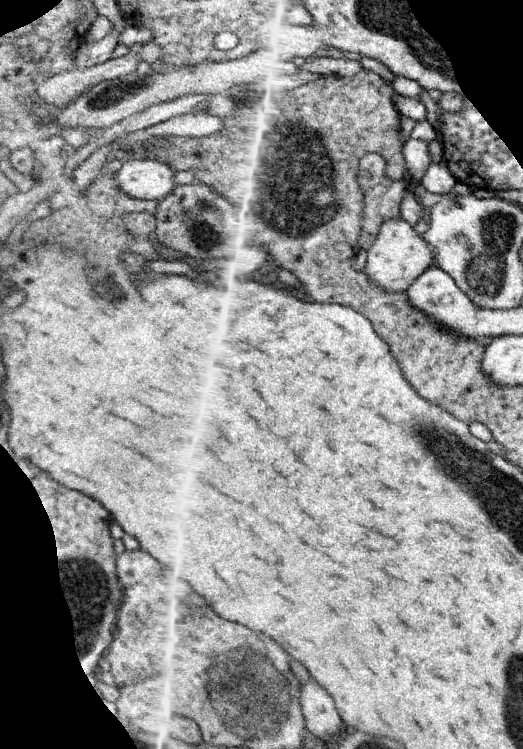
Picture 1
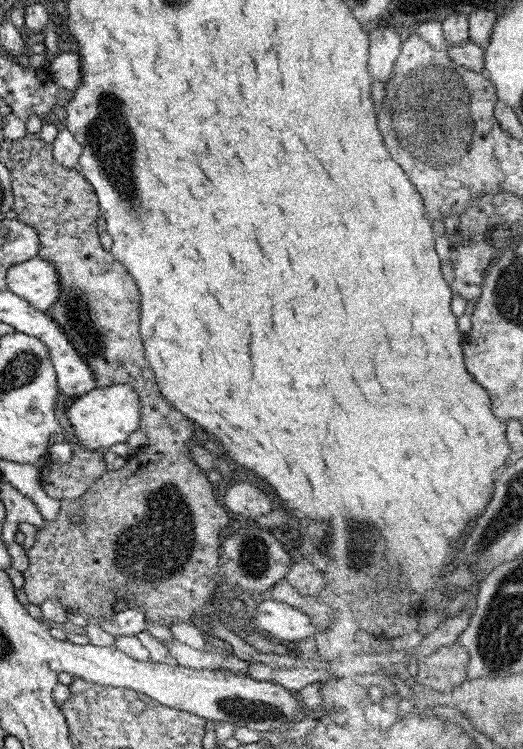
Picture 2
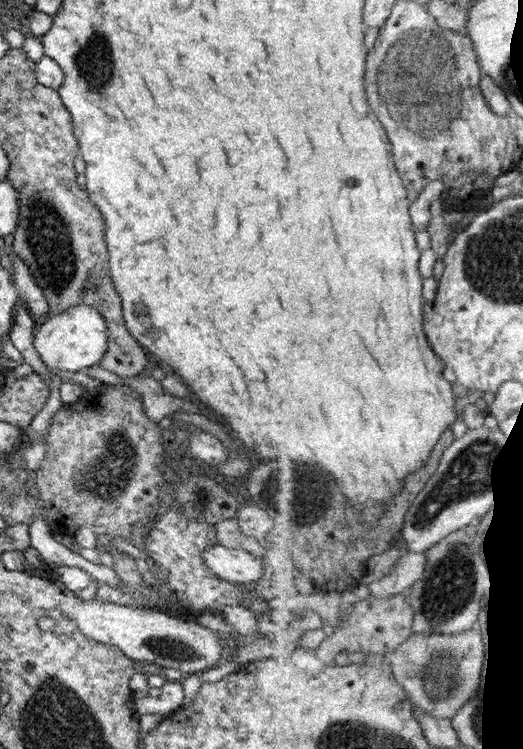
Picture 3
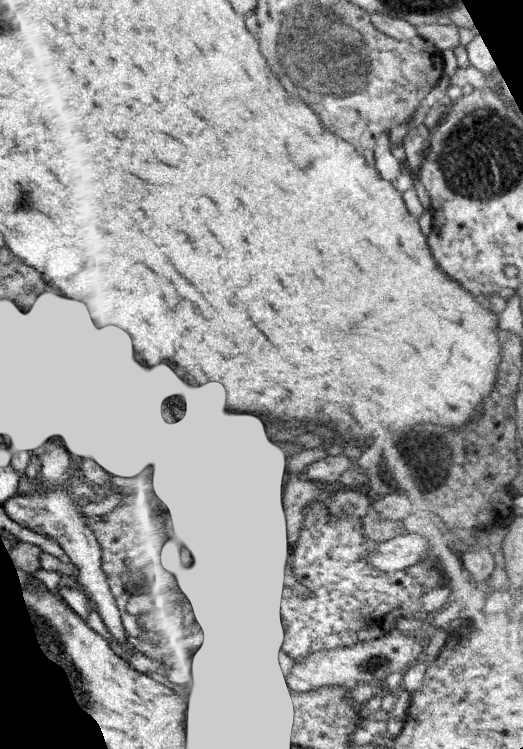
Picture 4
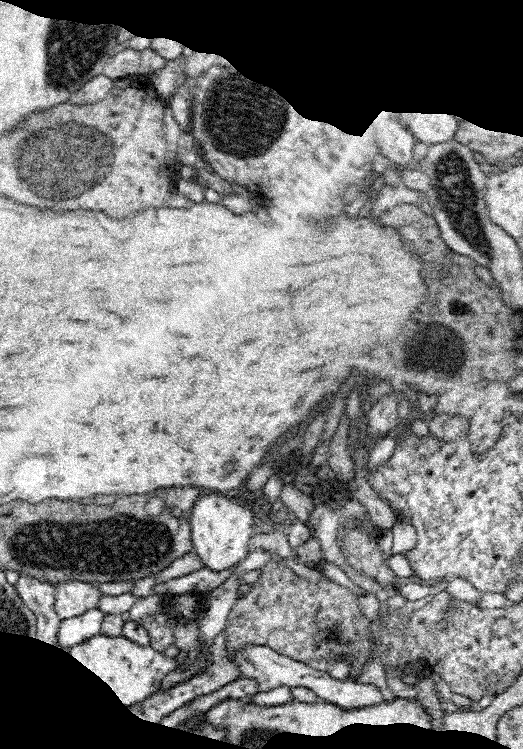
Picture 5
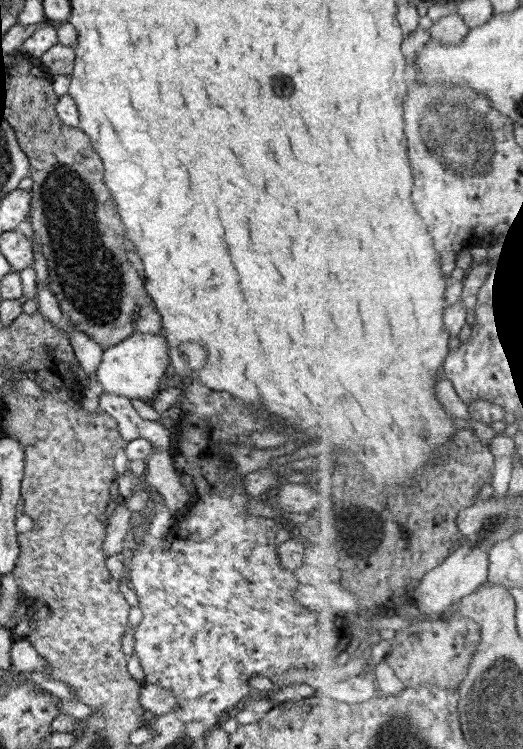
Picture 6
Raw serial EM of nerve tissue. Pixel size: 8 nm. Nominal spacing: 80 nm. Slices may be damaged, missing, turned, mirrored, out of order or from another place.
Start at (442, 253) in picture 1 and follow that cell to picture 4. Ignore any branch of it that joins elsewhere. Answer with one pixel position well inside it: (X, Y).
(48, 508)

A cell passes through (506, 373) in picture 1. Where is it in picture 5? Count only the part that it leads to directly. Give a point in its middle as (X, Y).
(73, 599)

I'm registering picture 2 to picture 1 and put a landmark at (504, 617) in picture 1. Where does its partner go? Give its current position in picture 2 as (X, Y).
(170, 56)

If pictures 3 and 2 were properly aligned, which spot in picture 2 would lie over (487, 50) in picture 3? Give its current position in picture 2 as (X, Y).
(499, 82)

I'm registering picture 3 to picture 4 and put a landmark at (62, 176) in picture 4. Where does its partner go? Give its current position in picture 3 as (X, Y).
(137, 53)

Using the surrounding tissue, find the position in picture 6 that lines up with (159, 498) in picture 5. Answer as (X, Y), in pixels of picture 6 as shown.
(141, 304)

